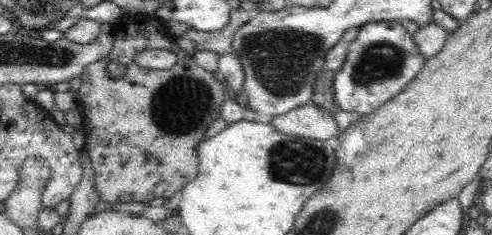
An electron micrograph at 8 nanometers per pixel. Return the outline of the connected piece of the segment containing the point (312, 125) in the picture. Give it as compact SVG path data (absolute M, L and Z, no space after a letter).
M312 101L291 107L283 115L273 115L271 125L275 130L289 134L291 137L330 141L330 137L337 135L338 128L334 114L323 110Z

